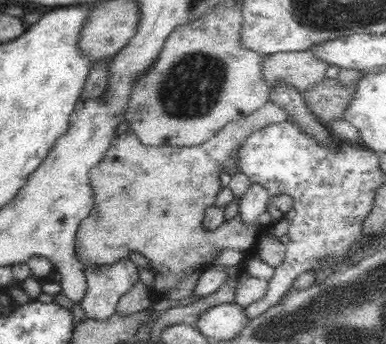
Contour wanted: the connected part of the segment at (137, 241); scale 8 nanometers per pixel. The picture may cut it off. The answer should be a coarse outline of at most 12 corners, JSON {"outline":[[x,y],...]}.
{"outline":[[270,100],[198,146],[130,129],[88,172],[85,267],[141,254],[155,300],[191,298],[227,236],[202,223]]}

